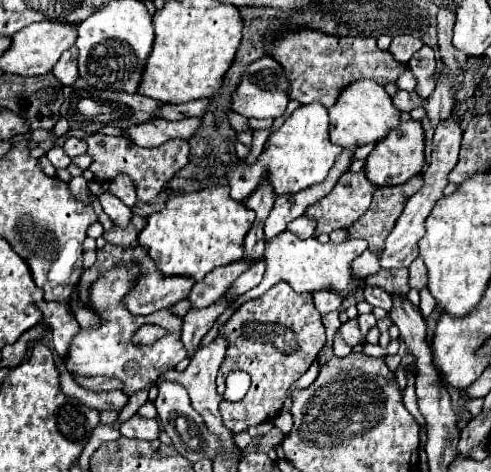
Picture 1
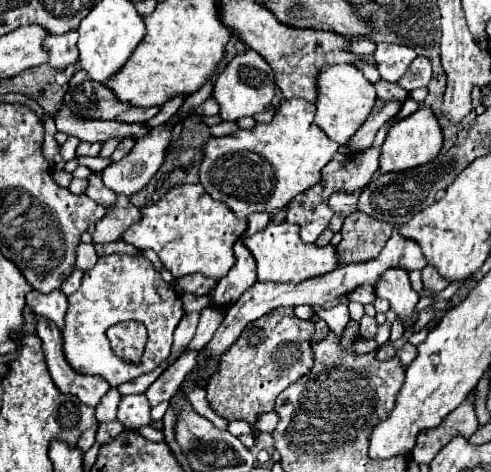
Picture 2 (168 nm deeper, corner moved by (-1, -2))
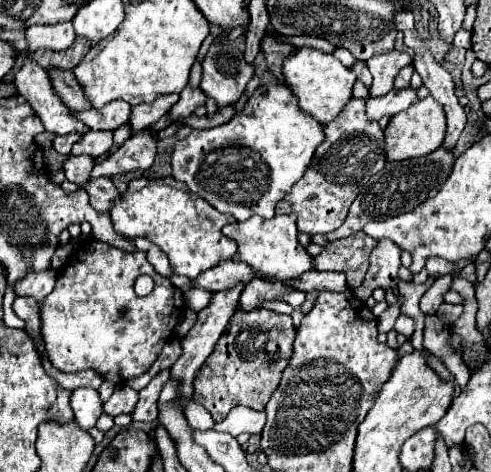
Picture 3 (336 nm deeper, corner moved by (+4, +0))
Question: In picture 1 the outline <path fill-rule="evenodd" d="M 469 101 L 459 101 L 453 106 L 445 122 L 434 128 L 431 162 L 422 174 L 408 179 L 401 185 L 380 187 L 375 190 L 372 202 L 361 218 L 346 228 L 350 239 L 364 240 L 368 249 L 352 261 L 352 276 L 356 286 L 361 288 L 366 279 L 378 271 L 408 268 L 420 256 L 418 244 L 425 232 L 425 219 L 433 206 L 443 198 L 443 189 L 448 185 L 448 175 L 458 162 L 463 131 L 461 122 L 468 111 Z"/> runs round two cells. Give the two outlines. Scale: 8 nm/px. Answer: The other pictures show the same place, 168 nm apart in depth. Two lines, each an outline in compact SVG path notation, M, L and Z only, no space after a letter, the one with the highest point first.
M467 100L456 102L456 105L454 105L451 110L450 117L445 119L445 122L440 123L437 128L434 128L433 152L430 155L431 162L426 167L426 170L423 171L424 183L417 193L406 200L403 212L399 218L397 218L395 227L393 227L391 233L389 233L389 236L385 239L383 251L378 254L371 252L368 248L352 261L352 276L354 280L356 280L357 287L361 288L364 286L366 279L378 271L408 268L412 265L412 262L420 256L418 244L420 239L424 236L425 219L427 219L429 213L431 213L435 203L443 198L443 189L448 185L448 175L458 162L463 134L461 122L469 106L469 101Z
M423 173L411 177L401 185L380 187L375 190L372 202L361 218L346 228L350 239L364 240L369 250L380 254L385 239L391 233L397 218L403 212L404 204L424 183Z

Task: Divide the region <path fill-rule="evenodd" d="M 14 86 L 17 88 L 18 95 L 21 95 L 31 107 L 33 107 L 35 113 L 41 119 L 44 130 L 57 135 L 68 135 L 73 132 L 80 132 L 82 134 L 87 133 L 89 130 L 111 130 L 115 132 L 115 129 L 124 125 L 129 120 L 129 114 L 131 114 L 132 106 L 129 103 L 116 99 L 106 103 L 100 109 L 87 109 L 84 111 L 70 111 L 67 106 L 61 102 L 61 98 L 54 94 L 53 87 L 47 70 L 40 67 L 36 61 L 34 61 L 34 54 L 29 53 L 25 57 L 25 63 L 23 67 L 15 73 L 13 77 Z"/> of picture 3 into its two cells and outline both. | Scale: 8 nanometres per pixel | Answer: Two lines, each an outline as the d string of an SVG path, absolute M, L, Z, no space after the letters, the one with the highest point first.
M34 54L25 57L23 67L13 77L18 95L21 95L41 119L44 130L57 135L73 132L87 133L90 129L74 118L72 111L54 94L47 70L34 61Z
M116 99L116 101L106 103L100 109L72 111L72 115L82 121L90 130L111 130L115 132L115 129L128 122L131 109L132 106L129 106L129 103Z

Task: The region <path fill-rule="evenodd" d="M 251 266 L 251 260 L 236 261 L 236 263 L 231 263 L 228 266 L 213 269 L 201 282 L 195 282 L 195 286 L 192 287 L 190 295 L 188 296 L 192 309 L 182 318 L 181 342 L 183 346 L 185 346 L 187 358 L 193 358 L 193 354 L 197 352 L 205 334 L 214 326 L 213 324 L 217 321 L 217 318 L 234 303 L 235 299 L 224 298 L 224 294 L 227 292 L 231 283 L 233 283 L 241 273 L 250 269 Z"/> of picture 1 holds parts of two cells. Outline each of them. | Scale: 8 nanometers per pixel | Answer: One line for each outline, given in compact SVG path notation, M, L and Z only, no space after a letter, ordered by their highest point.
M240 260L228 266L213 269L201 282L195 282L195 286L192 287L188 296L190 306L194 309L200 309L221 300L231 283L251 266L251 260Z
M222 298L209 307L190 309L182 318L181 342L185 346L187 358L193 358L201 340L213 327L217 318L234 303L235 299Z

